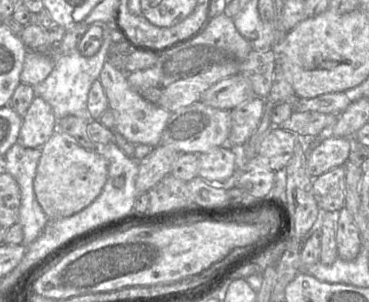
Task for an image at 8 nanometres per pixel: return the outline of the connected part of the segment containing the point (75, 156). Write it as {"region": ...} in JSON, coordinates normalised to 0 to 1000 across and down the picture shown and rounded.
{"region":[[[160,430],[108,493],[111,520],[89,626],[133,728],[160,728],[211,705],[271,646],[293,586],[290,530],[274,507],[220,487],[195,454]]]}

